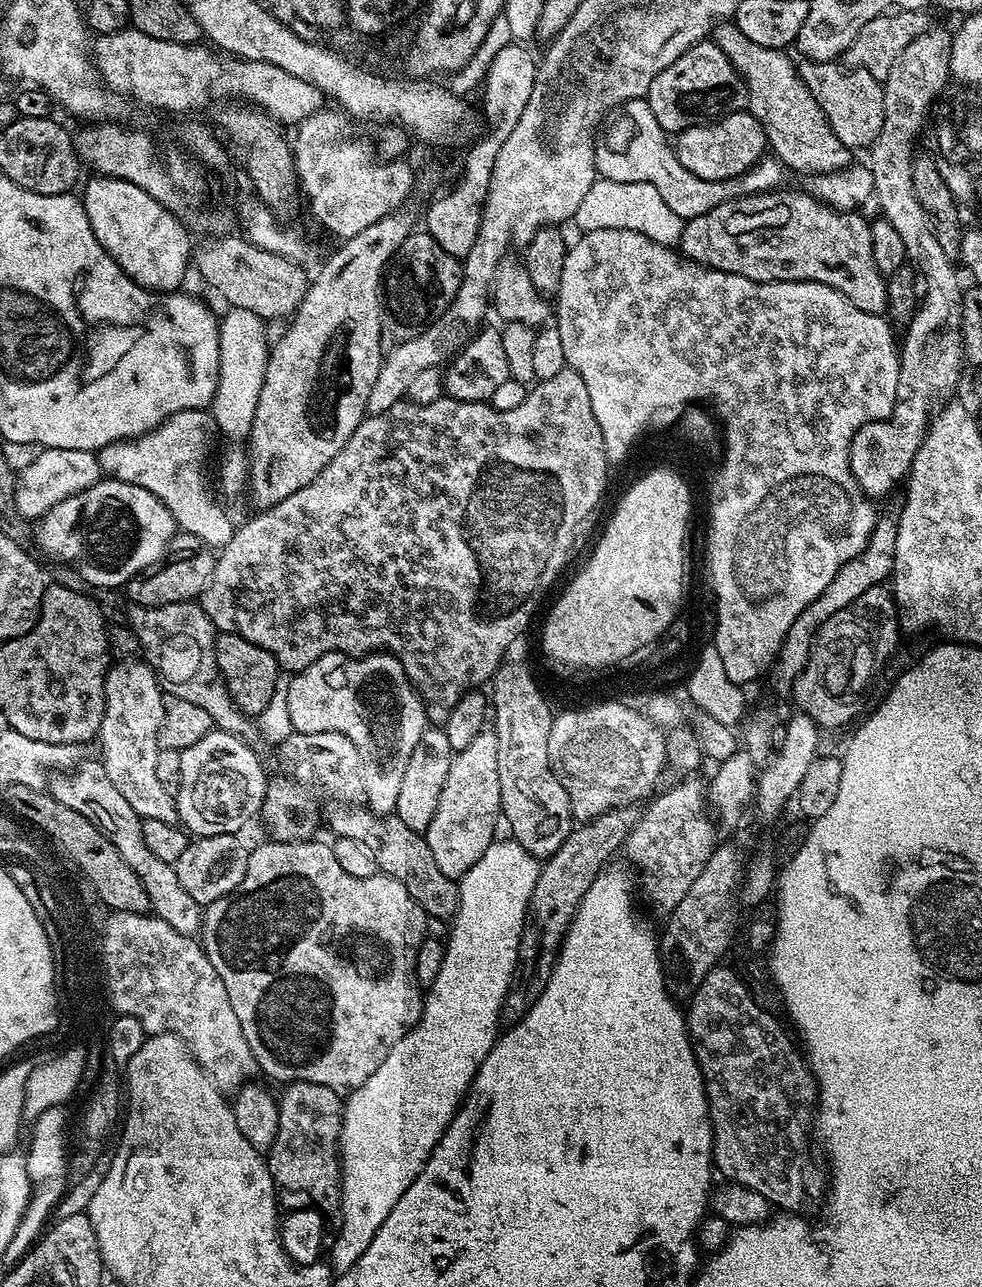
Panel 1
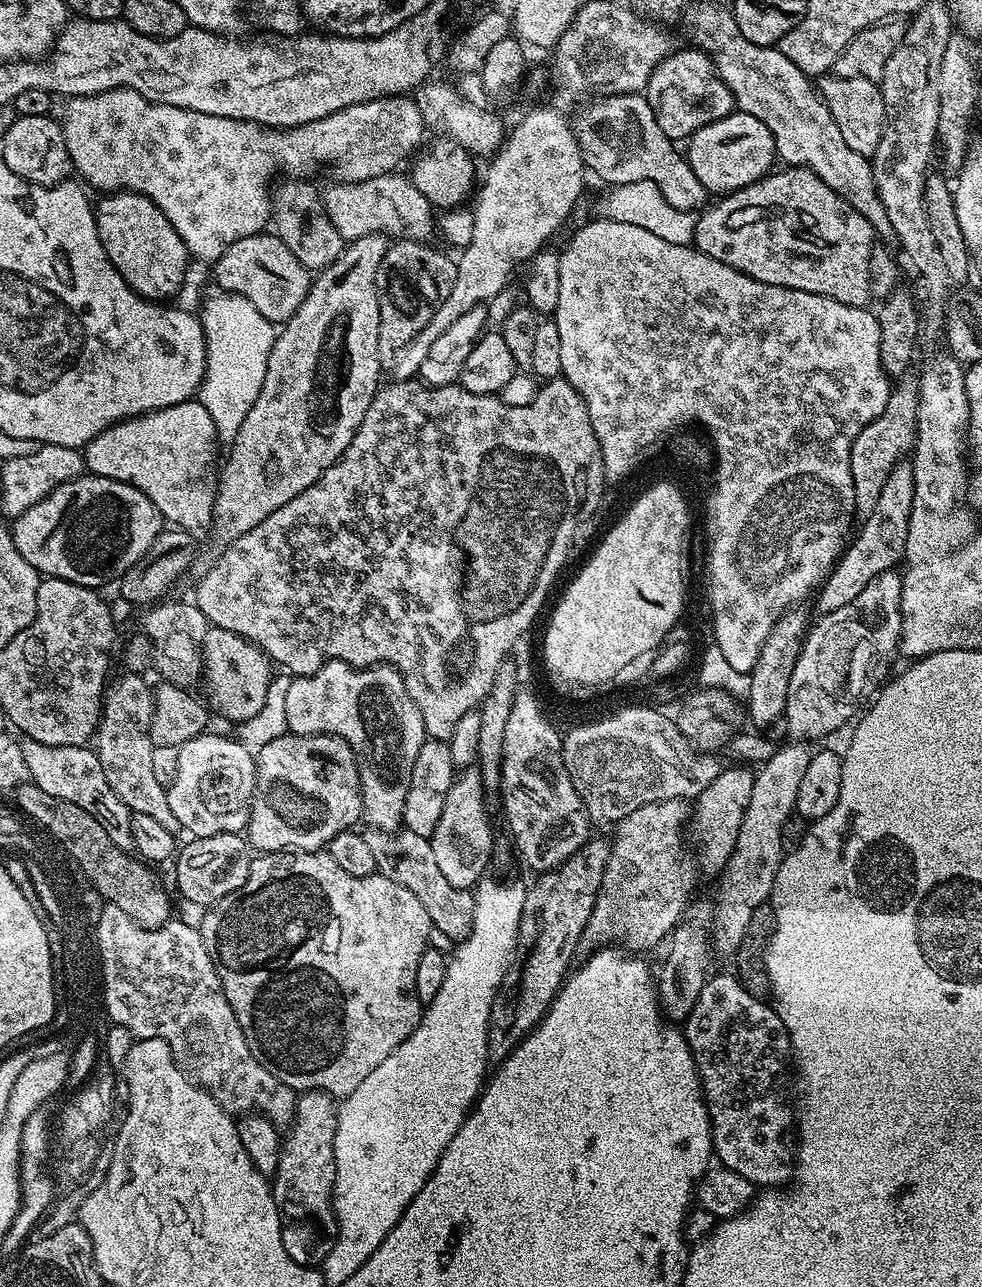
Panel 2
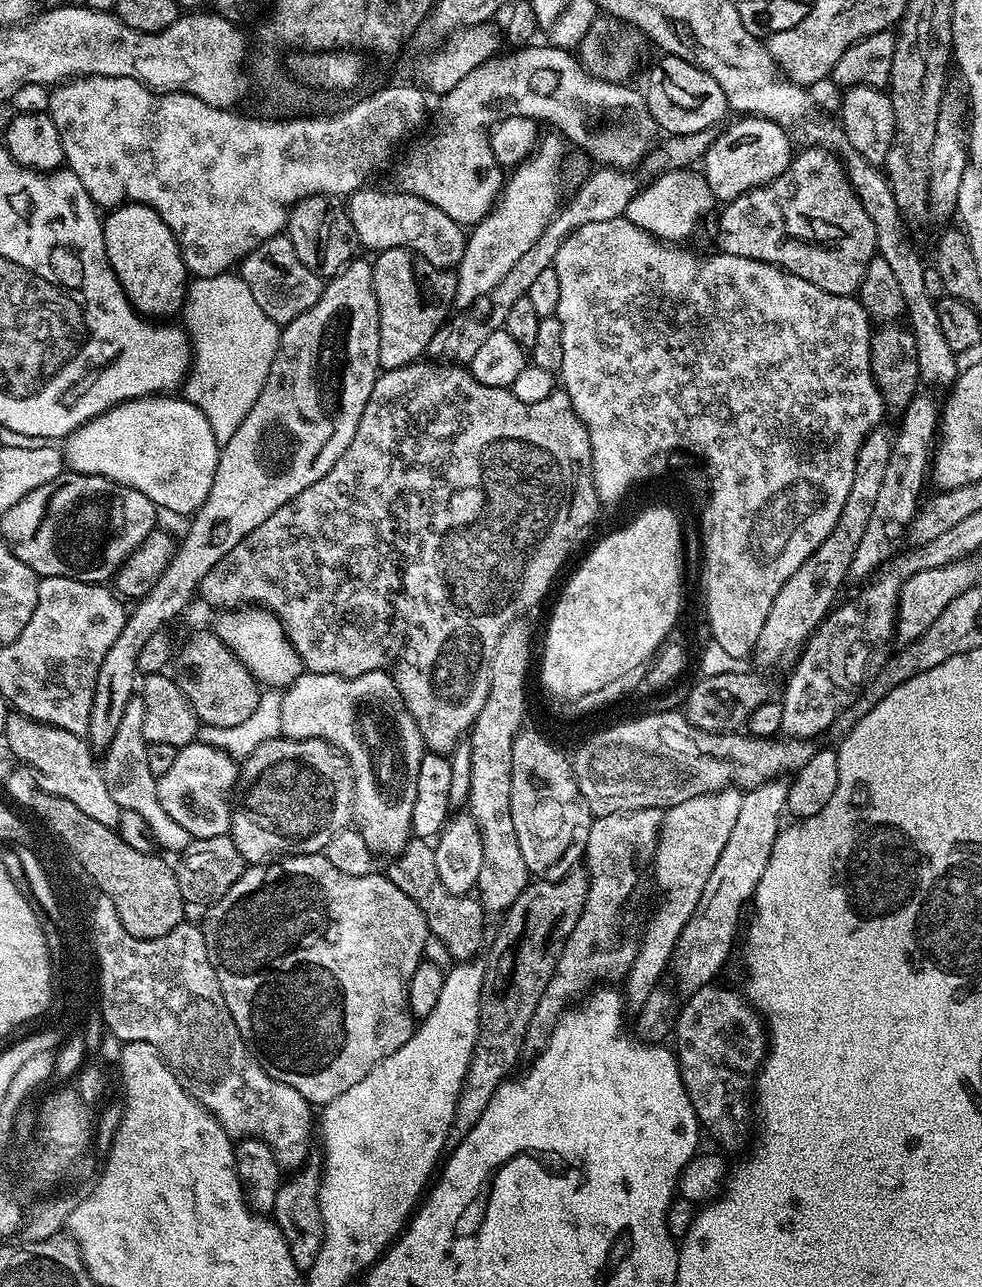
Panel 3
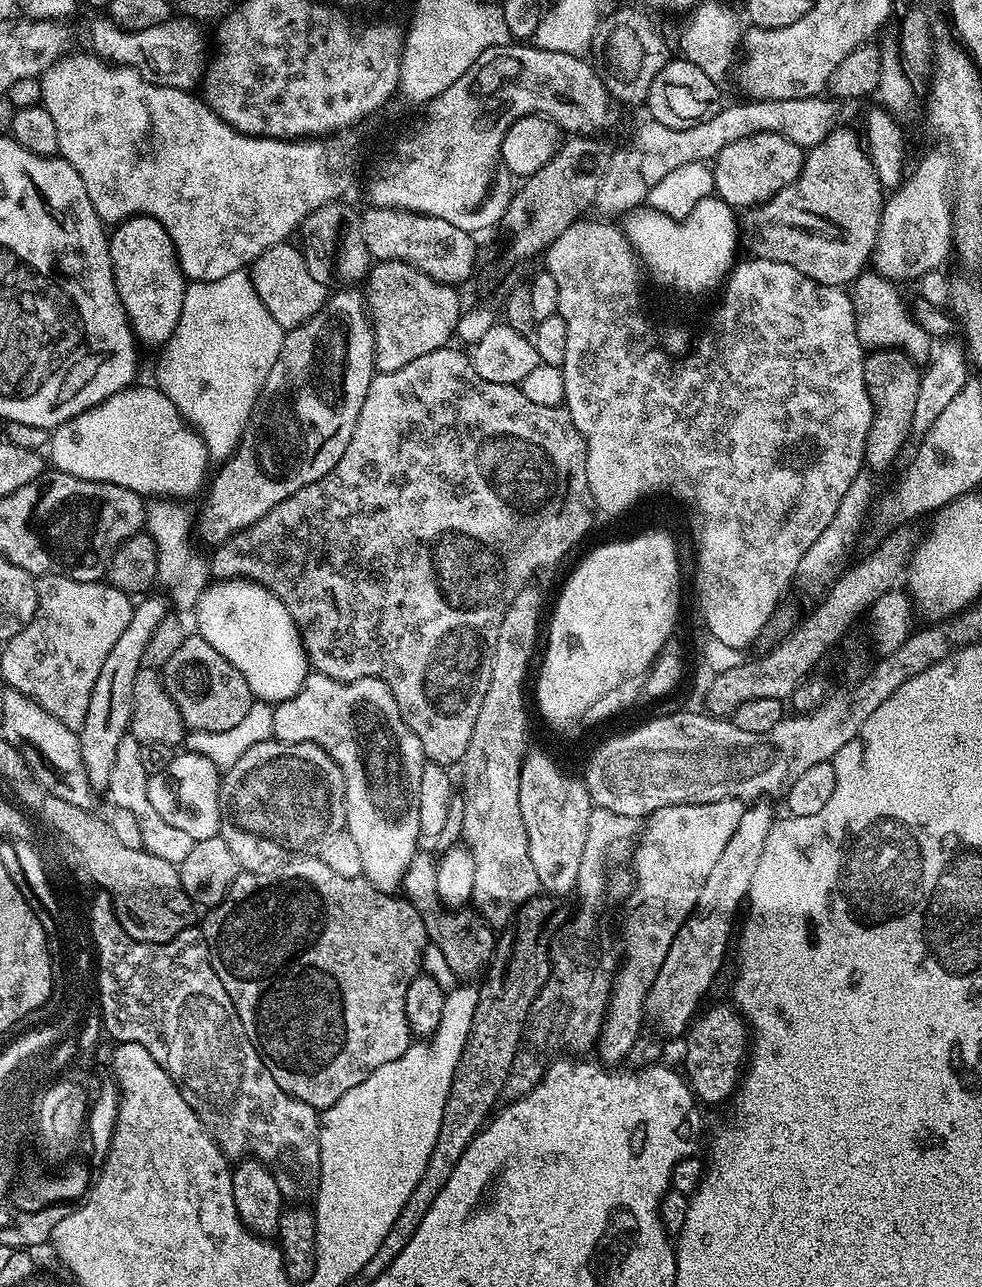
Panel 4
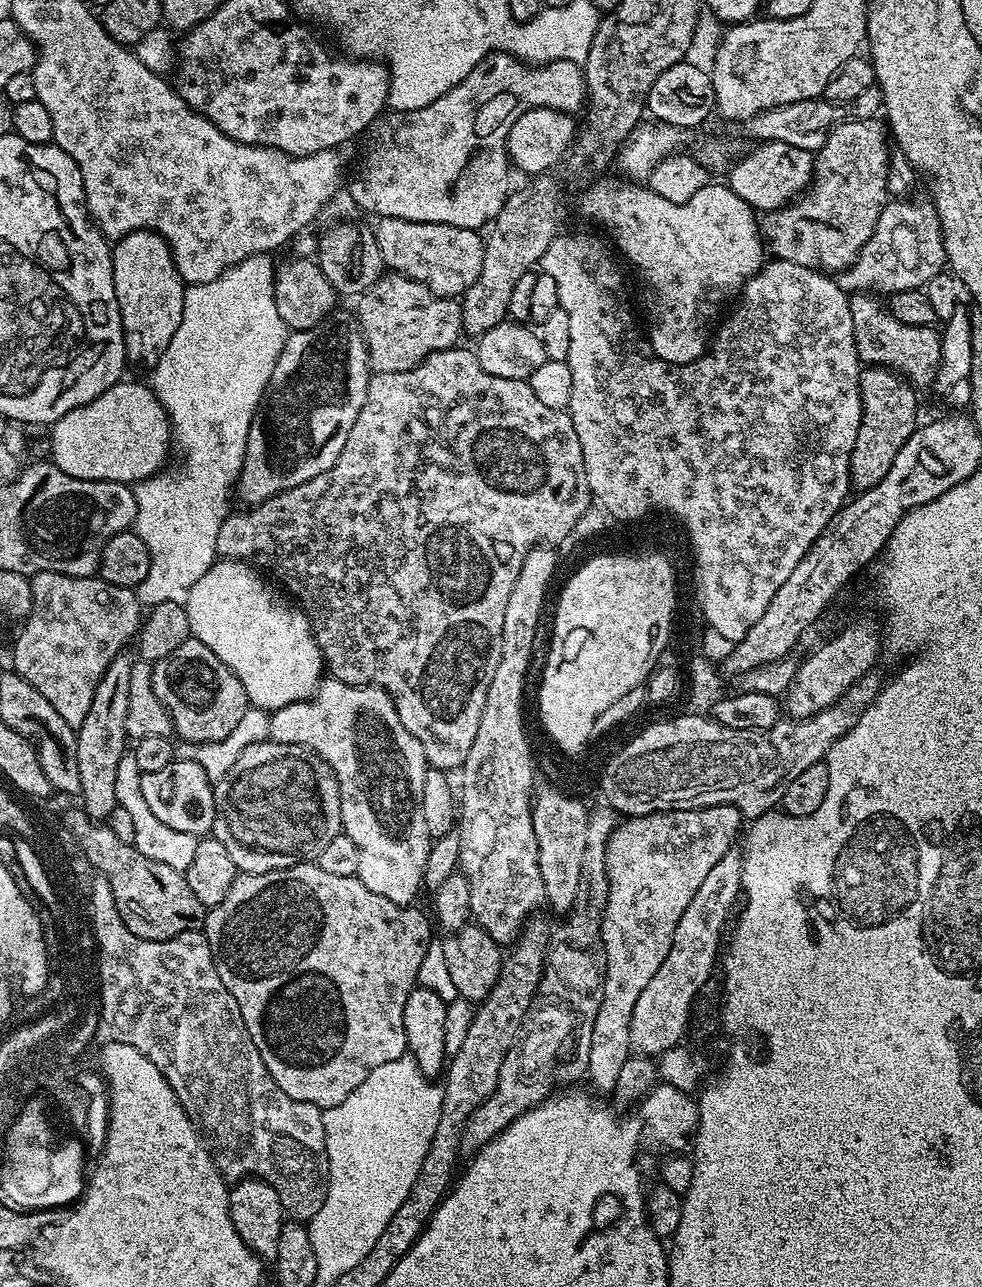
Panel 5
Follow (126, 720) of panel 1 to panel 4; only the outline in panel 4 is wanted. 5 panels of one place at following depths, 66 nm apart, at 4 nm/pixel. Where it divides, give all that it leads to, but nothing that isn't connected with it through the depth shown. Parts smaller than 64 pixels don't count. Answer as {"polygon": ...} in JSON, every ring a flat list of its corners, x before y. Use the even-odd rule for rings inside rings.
{"polygon":[[131,734,124,736,122,742,118,742,118,754,114,757,114,767,106,789,107,795,112,795,113,805,125,807,134,814,135,818,138,818,144,851,158,858,166,858,170,863,179,866,190,854,194,842,190,834,178,830,175,826,170,826,170,822,166,822,162,814,158,814,158,809,150,802,148,777,146,766,142,766,142,744]]}

